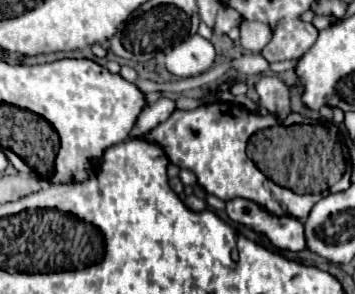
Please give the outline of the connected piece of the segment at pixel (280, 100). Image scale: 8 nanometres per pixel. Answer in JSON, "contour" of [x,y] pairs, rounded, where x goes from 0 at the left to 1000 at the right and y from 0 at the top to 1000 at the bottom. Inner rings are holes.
{"contour":[[[741,259],[724,279],[718,306],[730,320],[735,367],[746,367],[758,388],[780,395],[786,415],[797,415],[808,401],[808,388],[820,381],[814,299],[780,259]]]}

